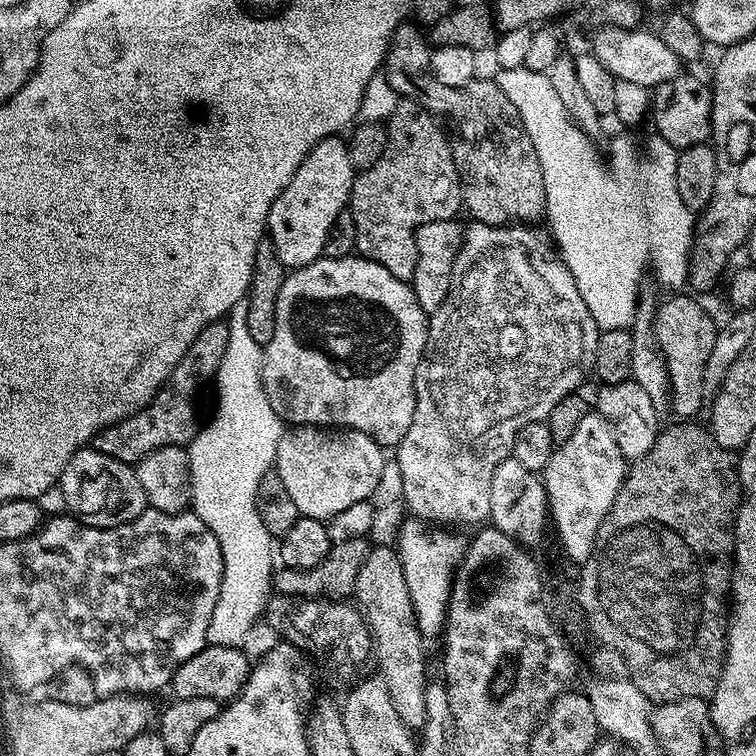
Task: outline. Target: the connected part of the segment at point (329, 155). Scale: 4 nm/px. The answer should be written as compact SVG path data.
M335 135L318 142L318 146L314 146L314 150L310 150L310 154L306 154L302 166L298 166L298 174L294 174L294 178L290 178L290 186L286 186L286 190L282 190L282 194L278 194L278 198L274 198L274 206L270 206L266 232L278 258L284 263L285 269L295 270L321 259L325 255L324 247L327 236L335 224L335 219L338 218L340 212L349 207L352 181L356 178L357 169L353 168L350 162L347 143L340 139L339 135Z

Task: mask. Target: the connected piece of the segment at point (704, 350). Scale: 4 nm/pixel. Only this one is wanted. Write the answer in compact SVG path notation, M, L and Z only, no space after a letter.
M672 294L669 296L672 296L669 298L668 301L665 302L665 304L661 303L659 307L657 307L656 310L656 337L658 338L658 346L662 350L662 354L664 355L664 361L666 362L666 370L668 371L668 387L670 389L670 408L671 411L674 413L675 411L677 412L678 415L677 417L680 418L696 418L699 416L696 416L700 412L700 407L703 406L705 407L706 404L706 397L704 394L704 371L706 370L706 358L710 358L710 350L714 350L714 338L716 337L716 329L718 327L717 321L712 321L710 317L708 317L708 312L706 309L703 308L702 305L699 304L698 301L696 300L691 300L696 299L693 298L691 295L688 296L680 296L684 294Z

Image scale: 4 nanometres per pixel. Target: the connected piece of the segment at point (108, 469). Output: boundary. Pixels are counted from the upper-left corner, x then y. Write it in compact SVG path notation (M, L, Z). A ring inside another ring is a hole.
M91 446L79 448L74 458L66 462L59 486L65 495L67 511L77 520L95 528L113 528L125 524L138 518L138 514L148 507L148 499L142 490L142 482L138 482L135 467L118 462Z

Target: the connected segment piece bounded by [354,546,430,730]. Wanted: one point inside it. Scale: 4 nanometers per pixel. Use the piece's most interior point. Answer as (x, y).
(381, 594)

